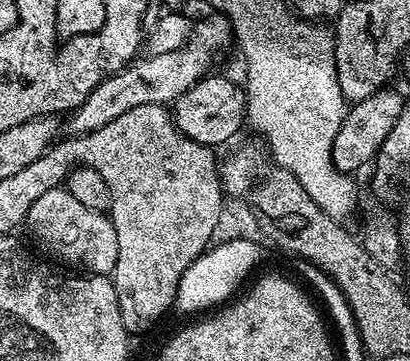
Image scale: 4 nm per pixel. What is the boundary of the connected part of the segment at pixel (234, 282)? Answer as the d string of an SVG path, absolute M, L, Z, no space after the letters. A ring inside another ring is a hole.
M234 240L213 244L197 257L181 276L174 300L178 313L199 313L217 308L235 296L234 291L263 259L264 249L257 240ZM212 307L211 309L208 309ZM206 309L206 310L204 310Z

